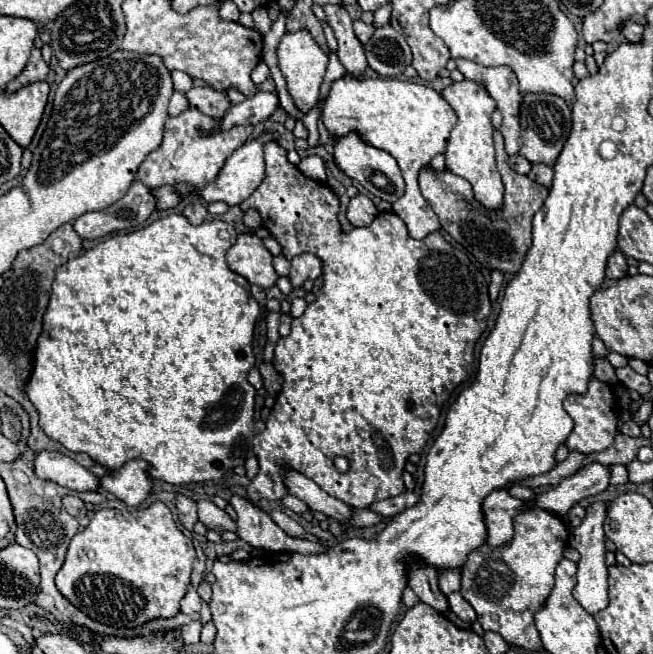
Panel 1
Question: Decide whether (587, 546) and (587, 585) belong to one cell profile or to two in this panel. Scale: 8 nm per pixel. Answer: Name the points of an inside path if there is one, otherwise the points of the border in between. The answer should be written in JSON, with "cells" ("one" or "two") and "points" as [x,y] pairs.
{"cells":"one","points":[[586,566]]}

